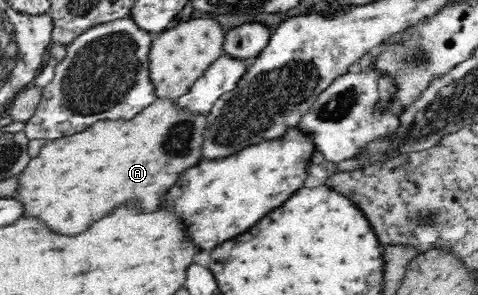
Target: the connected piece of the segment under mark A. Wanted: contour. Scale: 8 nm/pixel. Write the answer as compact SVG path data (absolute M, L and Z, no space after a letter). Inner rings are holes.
M157 98L132 119L104 119L84 131L48 141L40 149L40 157L32 159L20 177L18 199L26 205L26 215L44 219L54 231L78 235L94 221L112 213L118 205L140 199L148 211L156 211L162 197L179 183L186 171L204 158L204 135L209 127L210 112L192 112L175 99Z

